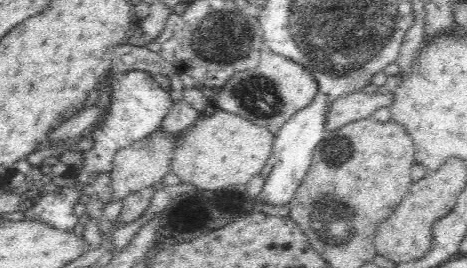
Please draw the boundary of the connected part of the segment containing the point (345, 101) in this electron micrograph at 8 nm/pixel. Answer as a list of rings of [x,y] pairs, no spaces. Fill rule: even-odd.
[[[359,91],[342,95],[331,103],[324,131],[333,133],[348,123],[372,118],[381,107],[390,108],[393,100],[393,91],[387,94]]]

